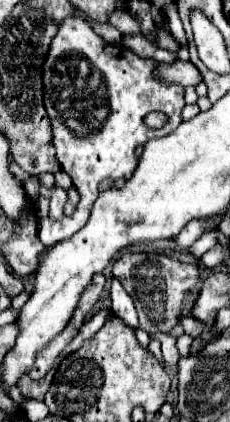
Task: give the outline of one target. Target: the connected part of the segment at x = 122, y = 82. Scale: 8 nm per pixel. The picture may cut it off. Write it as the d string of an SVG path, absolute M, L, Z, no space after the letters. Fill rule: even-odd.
M67 18L61 24L43 66L45 108L53 126L57 160L71 176L81 200L71 218L45 218L39 222L39 240L45 246L59 244L85 226L93 200L97 200L99 184L105 178L129 180L133 176L139 164L135 156L137 146L151 138L167 136L181 124L181 110L185 106L183 86L157 80L155 66L153 58L139 58L125 46L107 44L83 18ZM155 110L167 114L167 124L159 130L151 130L143 122Z

